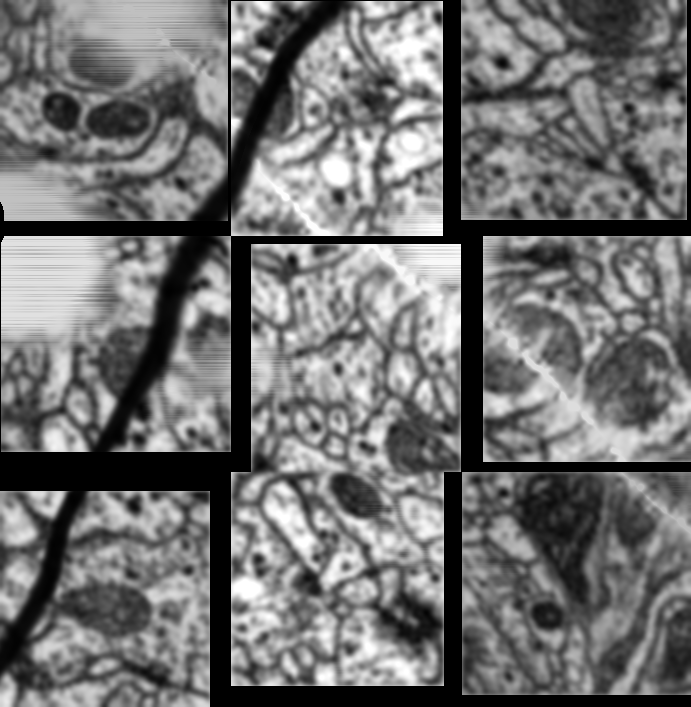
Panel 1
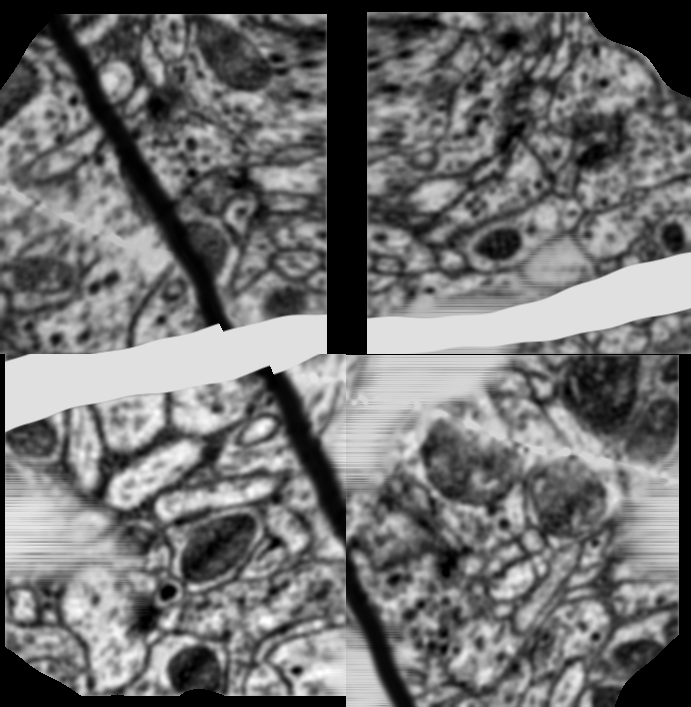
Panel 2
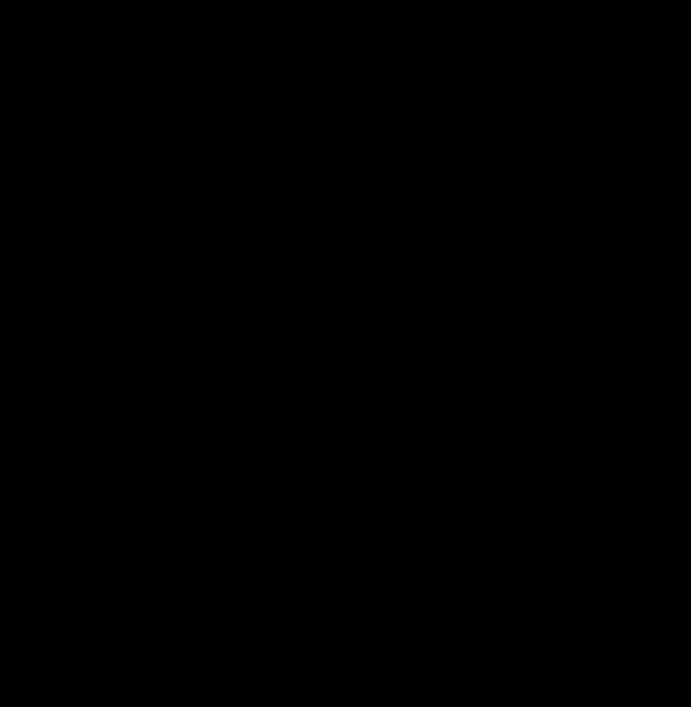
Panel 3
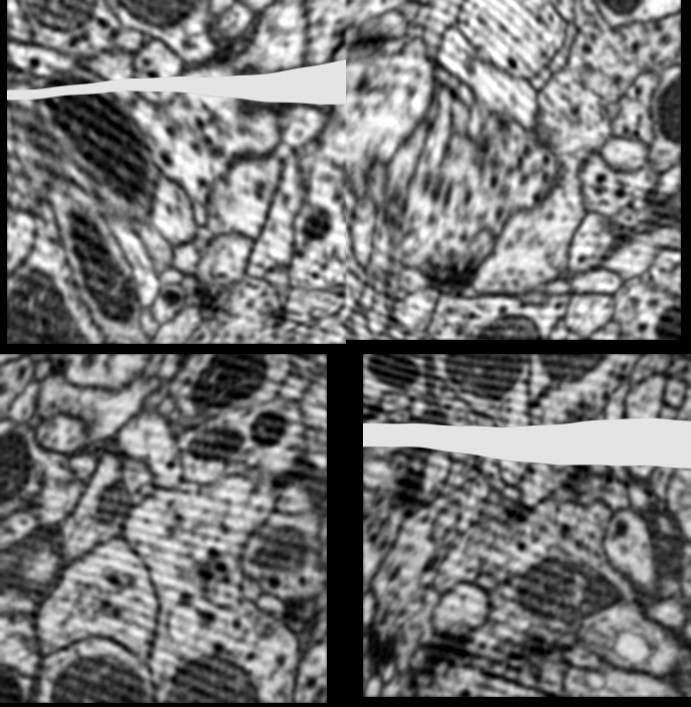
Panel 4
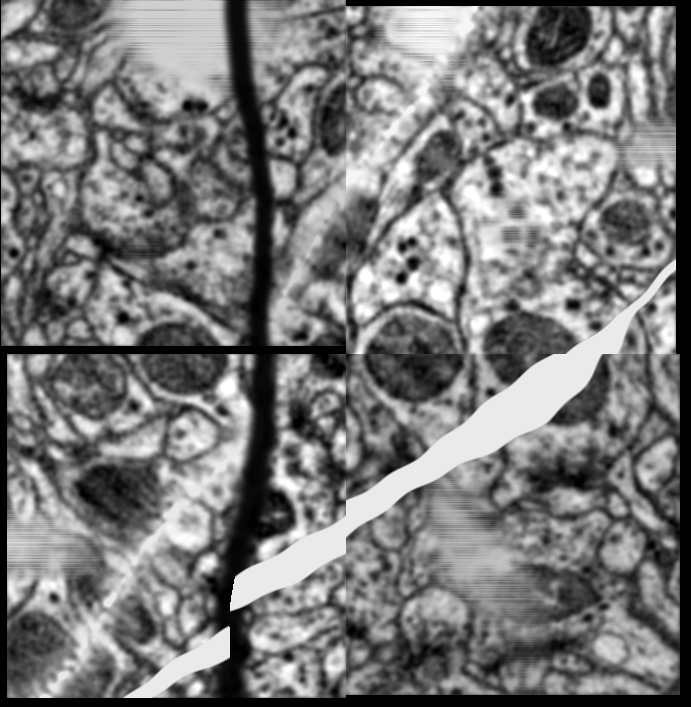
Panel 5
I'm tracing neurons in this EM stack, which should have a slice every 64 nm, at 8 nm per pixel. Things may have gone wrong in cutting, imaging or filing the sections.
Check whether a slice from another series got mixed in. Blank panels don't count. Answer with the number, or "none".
none

